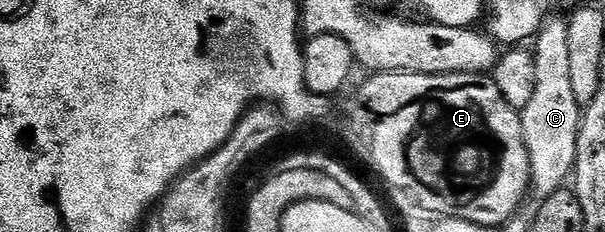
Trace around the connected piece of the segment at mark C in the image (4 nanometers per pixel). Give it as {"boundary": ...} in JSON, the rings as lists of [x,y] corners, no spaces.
{"boundary":[[[559,16],[549,17],[534,38],[533,59],[538,83],[530,103],[526,103],[522,110],[522,127],[532,172],[530,193],[533,198],[536,196],[537,202],[545,201],[554,195],[554,191],[565,188],[571,178],[576,165],[576,144],[582,116],[582,106],[574,99],[570,83],[568,22]]]}

